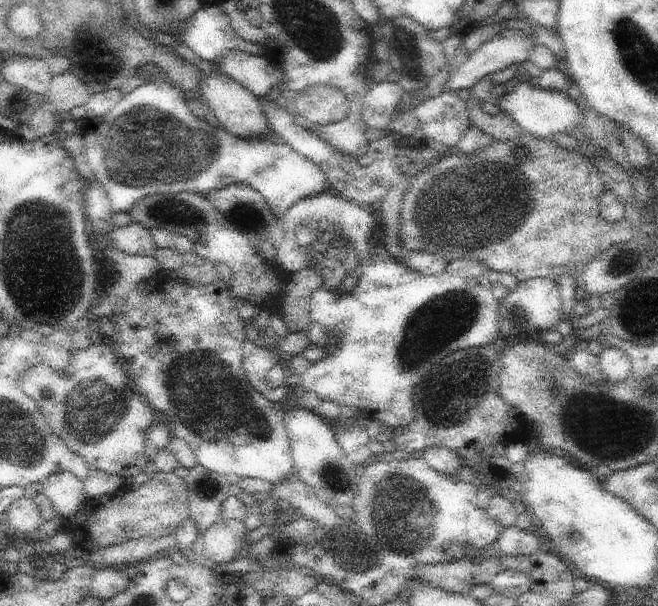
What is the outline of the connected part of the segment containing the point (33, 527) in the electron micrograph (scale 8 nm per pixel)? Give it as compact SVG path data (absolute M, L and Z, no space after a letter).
M25 497L12 502L6 516L8 516L10 526L21 534L32 534L40 531L44 523L36 502Z

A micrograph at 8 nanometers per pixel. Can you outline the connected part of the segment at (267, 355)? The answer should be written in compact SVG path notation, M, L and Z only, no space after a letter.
M246 340L242 348L243 368L250 384L270 402L282 402L282 399L298 392L290 392L290 388L270 388L267 378L270 370L282 361L282 354L271 352L270 348L256 345Z

